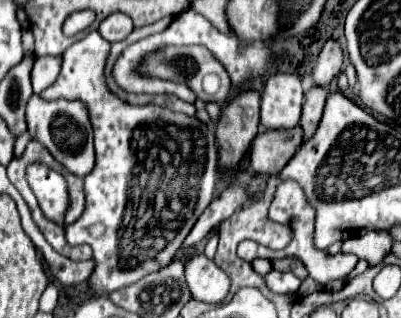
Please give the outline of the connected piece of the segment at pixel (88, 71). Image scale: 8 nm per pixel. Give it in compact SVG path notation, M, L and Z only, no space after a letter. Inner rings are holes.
M92 30L86 38L74 42L62 54L62 70L58 80L40 92L42 100L80 100L86 104L90 114L96 146L96 166L94 172L84 178L86 208L74 224L62 226L70 246L88 244L94 250L94 270L88 278L88 292L92 296L116 292L174 262L198 216L212 202L216 186L214 132L198 118L188 118L158 106L128 106L110 94L104 82L104 62L108 50L110 44L100 36L98 30ZM148 128L154 128L154 152L150 144L152 140L144 138Z

